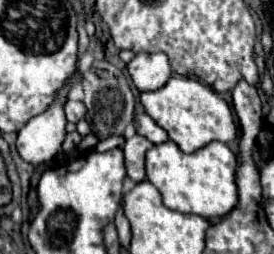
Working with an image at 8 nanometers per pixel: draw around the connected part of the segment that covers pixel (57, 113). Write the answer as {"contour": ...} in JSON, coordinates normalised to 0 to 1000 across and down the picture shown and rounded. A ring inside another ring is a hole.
{"contour":[[[277,287],[255,327],[219,358],[219,382],[168,429],[168,445],[117,461],[73,516],[66,516],[66,555],[58,555],[58,594],[66,610],[117,642],[117,650],[146,650],[161,634],[182,634],[234,539],[234,492],[241,492],[241,461],[234,461],[234,406],[241,406],[241,374],[255,358],[255,343],[292,311],[292,287]]]}

